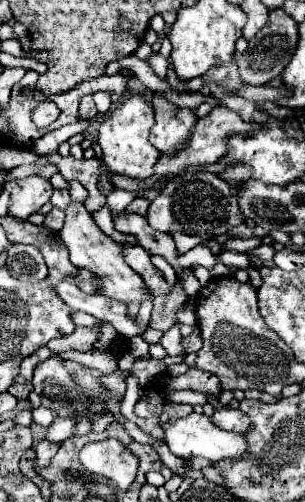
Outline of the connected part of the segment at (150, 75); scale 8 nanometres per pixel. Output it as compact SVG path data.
M129 54L129 56L133 56L133 60L135 60L135 66L131 68L133 74L135 74L147 88L151 88L151 90L167 90L167 88L171 88L165 80L159 80L159 78L157 78L157 74L151 70L151 66L149 66L147 62L139 60L135 54Z

